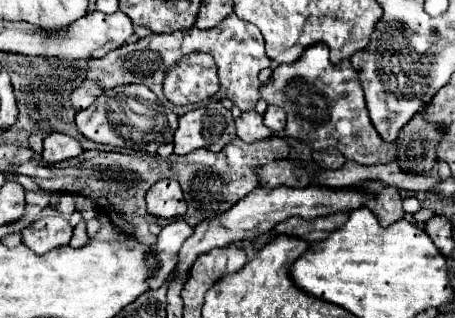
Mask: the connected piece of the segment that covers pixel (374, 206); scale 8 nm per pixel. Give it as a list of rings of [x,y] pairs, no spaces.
[[[366,182],[364,190],[368,194],[374,194],[374,198],[366,200],[366,206],[374,212],[380,226],[386,228],[386,226],[402,220],[402,216],[404,216],[402,196],[400,196],[400,192],[396,188],[378,186],[378,182]]]

